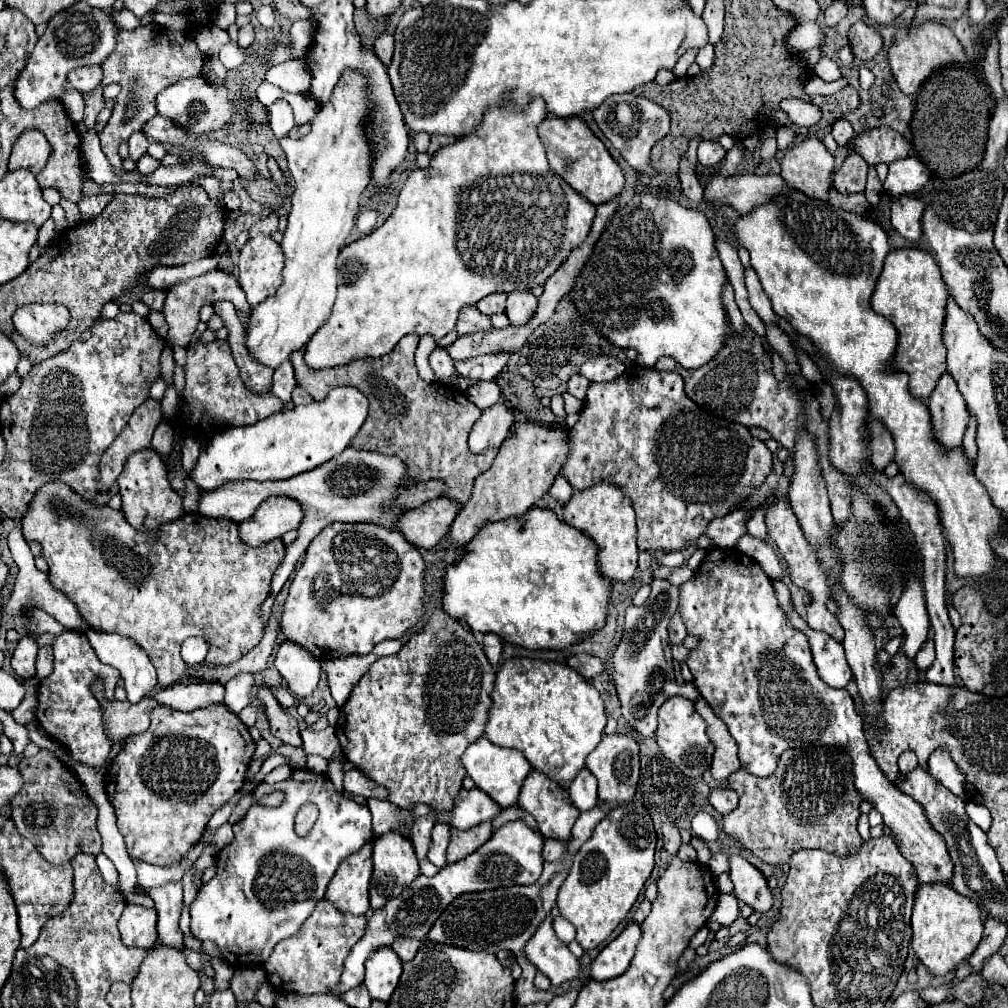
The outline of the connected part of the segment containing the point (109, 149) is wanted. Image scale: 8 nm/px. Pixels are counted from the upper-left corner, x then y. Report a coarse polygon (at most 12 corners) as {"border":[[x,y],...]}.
{"border":[[122,32],[102,62],[120,84],[100,132],[124,176],[120,142],[154,118],[160,90],[198,76],[206,54],[188,34]]}

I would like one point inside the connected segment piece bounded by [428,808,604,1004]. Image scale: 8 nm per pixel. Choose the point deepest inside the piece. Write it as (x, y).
(503, 919)

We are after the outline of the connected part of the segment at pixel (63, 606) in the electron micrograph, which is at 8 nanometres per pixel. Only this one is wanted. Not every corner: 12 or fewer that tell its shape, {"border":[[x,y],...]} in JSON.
{"border":[[22,532],[8,534],[18,578],[4,620],[42,608],[68,630],[86,630],[74,604],[34,566]]}

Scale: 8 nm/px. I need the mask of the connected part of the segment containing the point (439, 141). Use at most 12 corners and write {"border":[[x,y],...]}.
{"border":[[432,136],[428,154],[434,156],[440,148],[454,144],[450,136]]}

